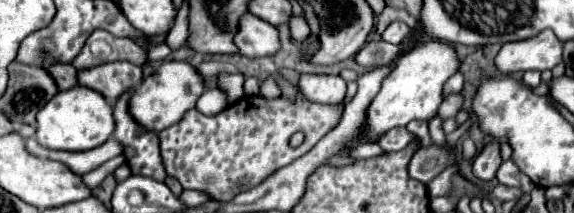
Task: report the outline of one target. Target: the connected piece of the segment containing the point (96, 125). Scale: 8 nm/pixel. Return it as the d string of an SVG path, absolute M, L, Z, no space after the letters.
M74 87L68 91L58 91L54 99L50 99L36 115L36 141L48 149L62 151L88 151L94 149L112 135L114 117L112 105L96 91L88 87Z

